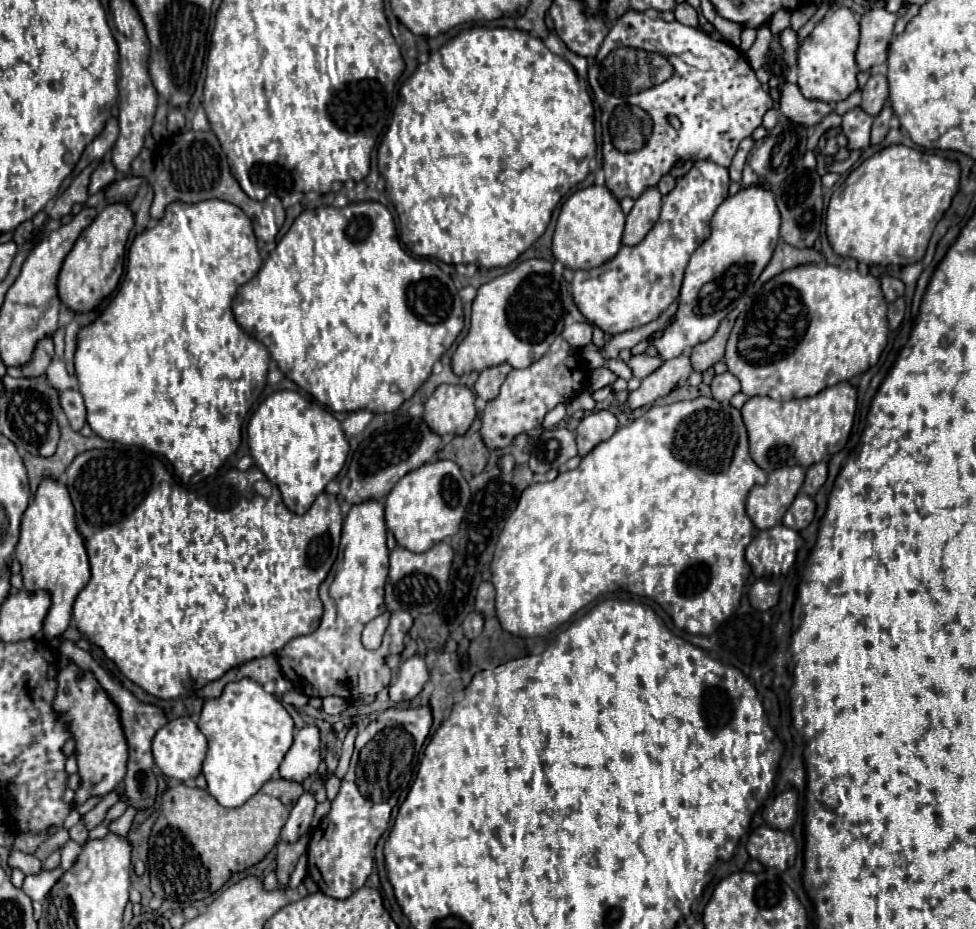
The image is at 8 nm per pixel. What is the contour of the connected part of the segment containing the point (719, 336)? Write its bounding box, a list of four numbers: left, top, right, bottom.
[691,309,739,373]

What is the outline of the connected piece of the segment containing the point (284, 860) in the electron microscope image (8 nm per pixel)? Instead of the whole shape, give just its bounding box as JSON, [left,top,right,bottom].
[277,835,309,889]

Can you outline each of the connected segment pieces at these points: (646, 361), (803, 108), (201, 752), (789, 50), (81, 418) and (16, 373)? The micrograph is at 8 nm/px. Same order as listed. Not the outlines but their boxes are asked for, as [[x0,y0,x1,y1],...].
[[619,351,663,379],[779,81,833,129],[153,717,207,781],[779,29,797,67],[61,391,85,431],[7,335,53,377]]

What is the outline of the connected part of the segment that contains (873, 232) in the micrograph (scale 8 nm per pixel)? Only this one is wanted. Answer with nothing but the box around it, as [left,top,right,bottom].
[827,145,959,265]

